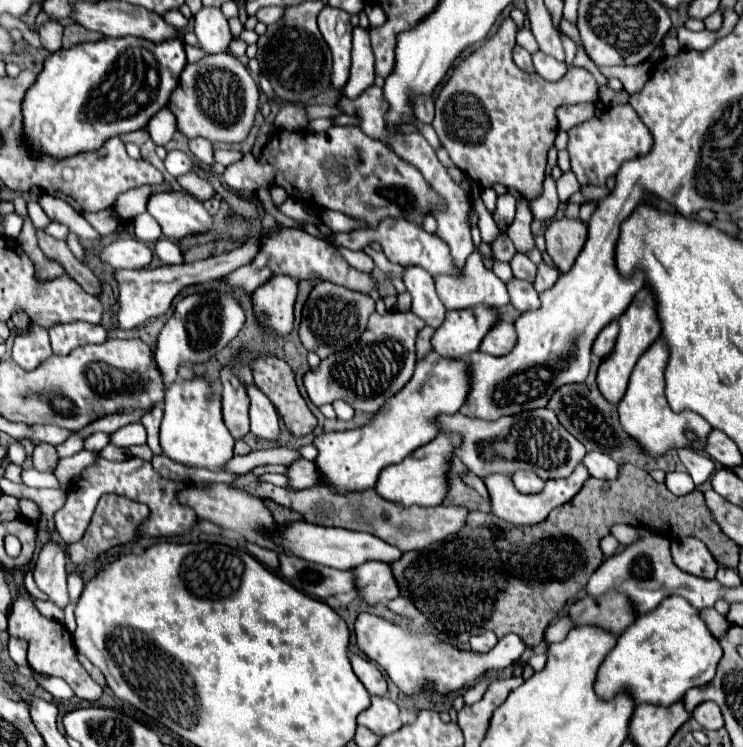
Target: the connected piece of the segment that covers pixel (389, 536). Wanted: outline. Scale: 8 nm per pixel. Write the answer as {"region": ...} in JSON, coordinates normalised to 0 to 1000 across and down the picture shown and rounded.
{"region":[[[330,635],[319,640],[316,651],[349,664],[349,667],[365,667],[373,675],[384,675],[421,701],[432,704],[456,704],[467,710],[489,710],[497,712],[521,728],[532,728],[540,739],[553,739],[559,734],[575,734],[585,726],[602,723],[602,718],[610,718],[612,712],[623,710],[629,704],[629,688],[631,683],[618,675],[604,675],[604,677],[583,677],[583,680],[542,680],[537,675],[526,675],[505,661],[505,656],[491,656],[491,659],[475,659],[475,661],[448,661],[443,653],[413,653],[394,659],[389,653],[367,651],[367,648],[346,648],[346,637]]]}

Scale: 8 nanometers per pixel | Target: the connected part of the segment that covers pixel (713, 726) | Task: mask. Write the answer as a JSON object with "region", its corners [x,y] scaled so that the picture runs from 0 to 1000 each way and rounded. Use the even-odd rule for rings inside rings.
{"region":[[[946,940],[933,950],[933,961],[949,975],[949,977],[968,977],[973,972],[973,956],[970,948],[962,940]]]}

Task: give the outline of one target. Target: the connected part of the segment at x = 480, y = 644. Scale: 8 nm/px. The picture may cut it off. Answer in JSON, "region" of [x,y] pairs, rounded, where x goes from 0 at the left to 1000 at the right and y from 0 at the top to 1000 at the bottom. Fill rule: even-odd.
{"region":[[[653,846],[653,849],[637,851],[637,854],[631,857],[631,862],[634,862],[634,867],[637,867],[639,873],[658,873],[658,870],[669,862],[669,851],[666,851],[664,846]]]}

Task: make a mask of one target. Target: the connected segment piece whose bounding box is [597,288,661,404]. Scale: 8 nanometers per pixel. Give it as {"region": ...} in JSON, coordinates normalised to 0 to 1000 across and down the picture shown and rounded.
{"region":[[[865,386],[865,388],[860,388],[855,394],[855,399],[847,407],[847,412],[838,418],[838,423],[833,423],[833,436],[838,436],[838,442],[836,442],[836,447],[830,452],[830,461],[828,461],[822,477],[817,477],[809,485],[806,498],[803,498],[806,522],[812,525],[814,535],[822,535],[822,541],[833,541],[836,538],[836,530],[841,530],[841,522],[844,522],[852,490],[857,487],[860,477],[887,452],[887,444],[890,444],[890,436],[887,436],[887,428],[884,428],[884,418],[882,418],[882,404],[879,404],[876,394],[871,391],[871,386]]]}

